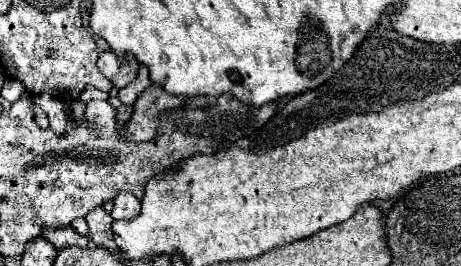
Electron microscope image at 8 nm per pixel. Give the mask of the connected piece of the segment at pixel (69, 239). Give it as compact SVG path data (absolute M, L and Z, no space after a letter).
M72 226L64 228L64 230L44 230L42 234L44 238L48 238L58 250L66 248L66 246L88 246L90 240L86 236L80 236Z

